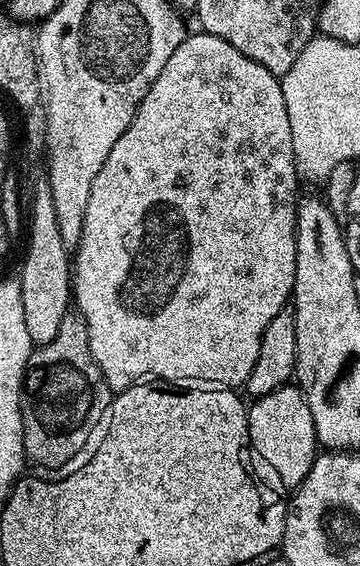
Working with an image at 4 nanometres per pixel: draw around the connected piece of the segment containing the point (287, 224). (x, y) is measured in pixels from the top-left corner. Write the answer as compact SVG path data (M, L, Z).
M189 33L184 41L178 44L178 48L170 56L170 60L166 60L162 72L154 80L154 84L150 84L146 96L138 104L138 108L134 112L134 120L130 120L130 128L126 128L126 132L122 132L122 136L118 136L118 144L114 144L114 148L110 148L110 156L106 156L102 168L94 176L94 182L90 188L90 198L84 212L84 223L81 224L80 228L80 240L75 243L74 257L70 262L72 298L75 309L83 319L85 330L88 333L88 352L98 364L109 390L113 392L127 390L129 386L137 385L141 380L147 379L144 378L147 374L153 374L156 377L153 379L163 380L168 384L215 384L220 388L243 387L254 368L254 360L258 360L258 348L262 344L262 332L266 332L266 324L270 324L270 320L274 320L274 316L278 316L278 312L286 309L292 297L294 268L296 267L296 203L298 201L296 186L298 187L298 179L294 164L294 144L290 136L290 116L286 112L286 100L282 96L281 79L277 75L271 74L266 68L262 68L262 64L242 56L242 52L238 52L238 48L226 44L226 40L213 34L195 33Z

